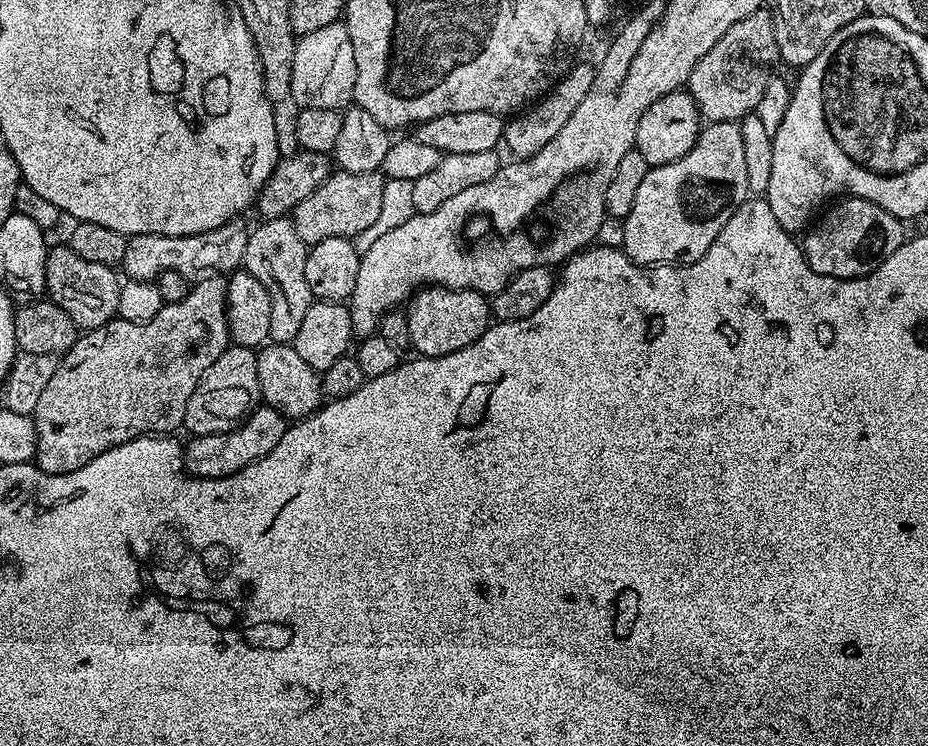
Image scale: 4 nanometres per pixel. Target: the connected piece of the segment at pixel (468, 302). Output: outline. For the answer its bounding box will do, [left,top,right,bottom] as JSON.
[407,286,490,356]

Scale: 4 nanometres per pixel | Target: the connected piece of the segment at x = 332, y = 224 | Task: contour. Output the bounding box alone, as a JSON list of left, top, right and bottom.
[290,170,385,246]

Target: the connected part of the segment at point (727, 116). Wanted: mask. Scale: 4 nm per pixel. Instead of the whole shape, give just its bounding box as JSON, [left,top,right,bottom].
[686,10,778,122]

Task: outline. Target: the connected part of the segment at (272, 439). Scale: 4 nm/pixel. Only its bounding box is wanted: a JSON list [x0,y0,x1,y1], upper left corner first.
[183,406,289,480]

